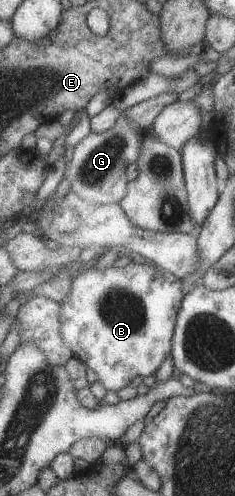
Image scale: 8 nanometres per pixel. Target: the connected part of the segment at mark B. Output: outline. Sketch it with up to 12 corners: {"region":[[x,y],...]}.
{"region":[[86,266],[62,338],[106,390],[172,351],[181,282]]}

